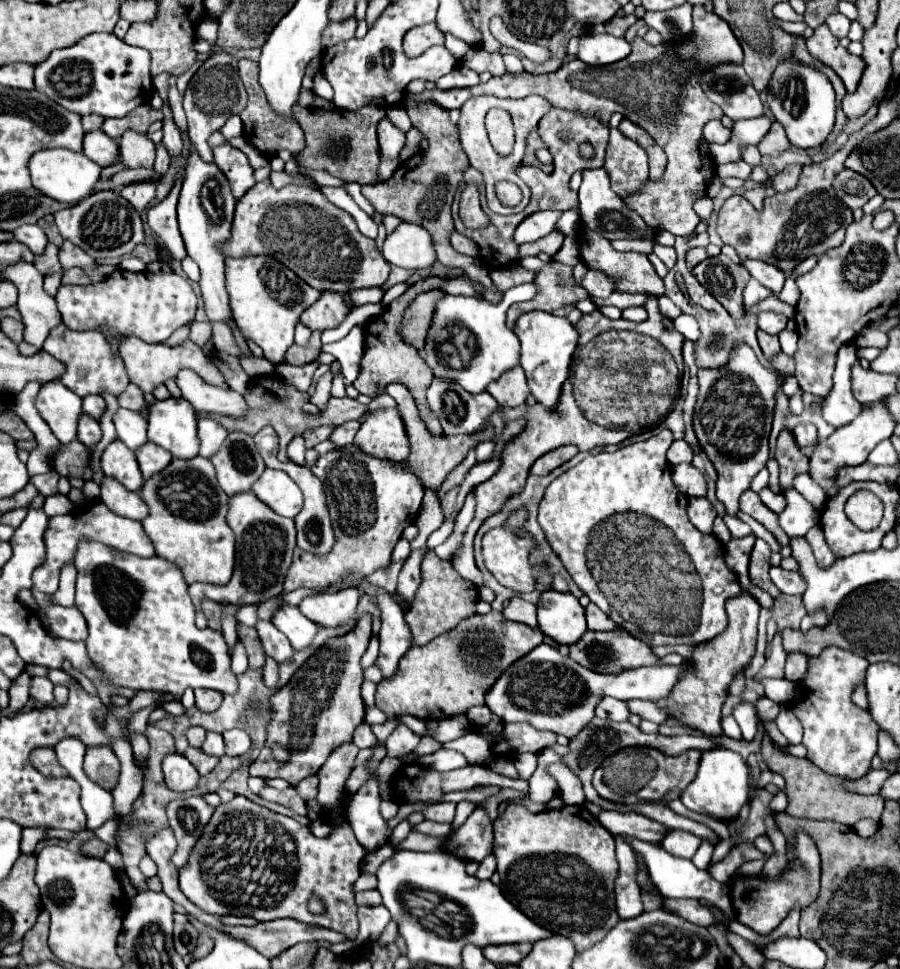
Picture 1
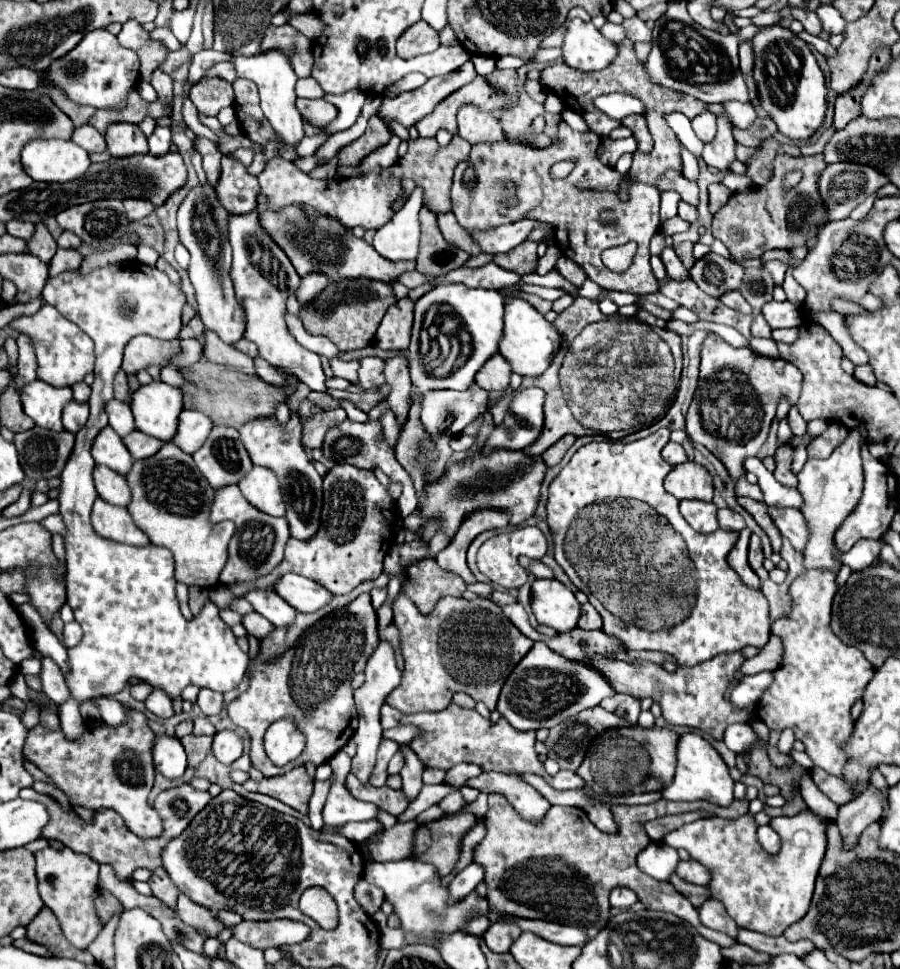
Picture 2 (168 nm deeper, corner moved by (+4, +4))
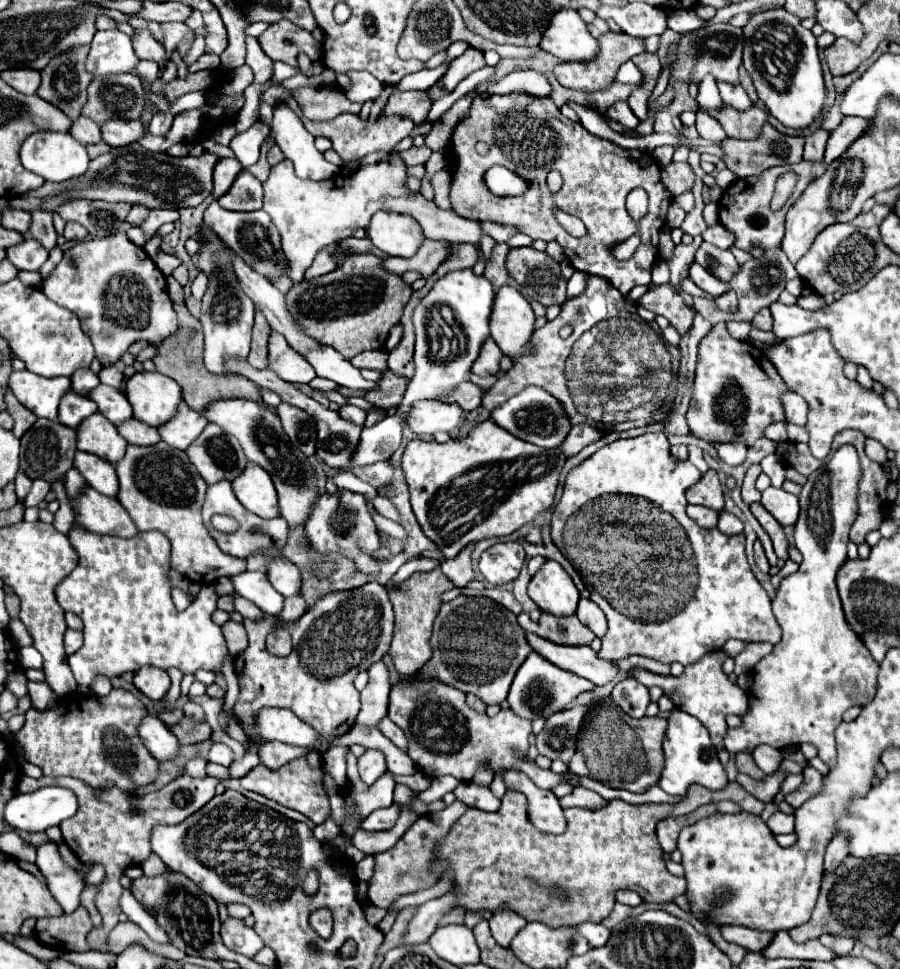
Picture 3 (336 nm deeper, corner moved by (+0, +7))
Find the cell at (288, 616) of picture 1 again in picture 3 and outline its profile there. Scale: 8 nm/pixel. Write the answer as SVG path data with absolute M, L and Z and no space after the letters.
M244 571L240 575L230 577L234 591L242 597L256 603L266 615L278 615L282 611L284 597L276 593L276 589L270 585L266 573L262 571Z

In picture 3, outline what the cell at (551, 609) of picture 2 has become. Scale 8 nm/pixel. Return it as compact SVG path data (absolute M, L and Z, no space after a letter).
M546 559L528 585L530 599L556 617L574 615L580 593L560 563Z

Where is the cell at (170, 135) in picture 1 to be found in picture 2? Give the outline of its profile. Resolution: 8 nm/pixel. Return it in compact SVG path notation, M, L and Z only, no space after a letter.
M160 68L154 70L154 76L150 80L150 84L154 86L154 90L158 92L158 100L164 102L166 106L172 104L174 100L174 92L172 92L172 78L168 74L164 74Z

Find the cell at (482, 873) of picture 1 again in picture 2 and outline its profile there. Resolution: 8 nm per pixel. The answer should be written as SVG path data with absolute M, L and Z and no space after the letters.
M472 862L462 872L458 872L456 878L450 882L450 900L460 900L462 896L470 894L482 880L484 880L484 868Z

